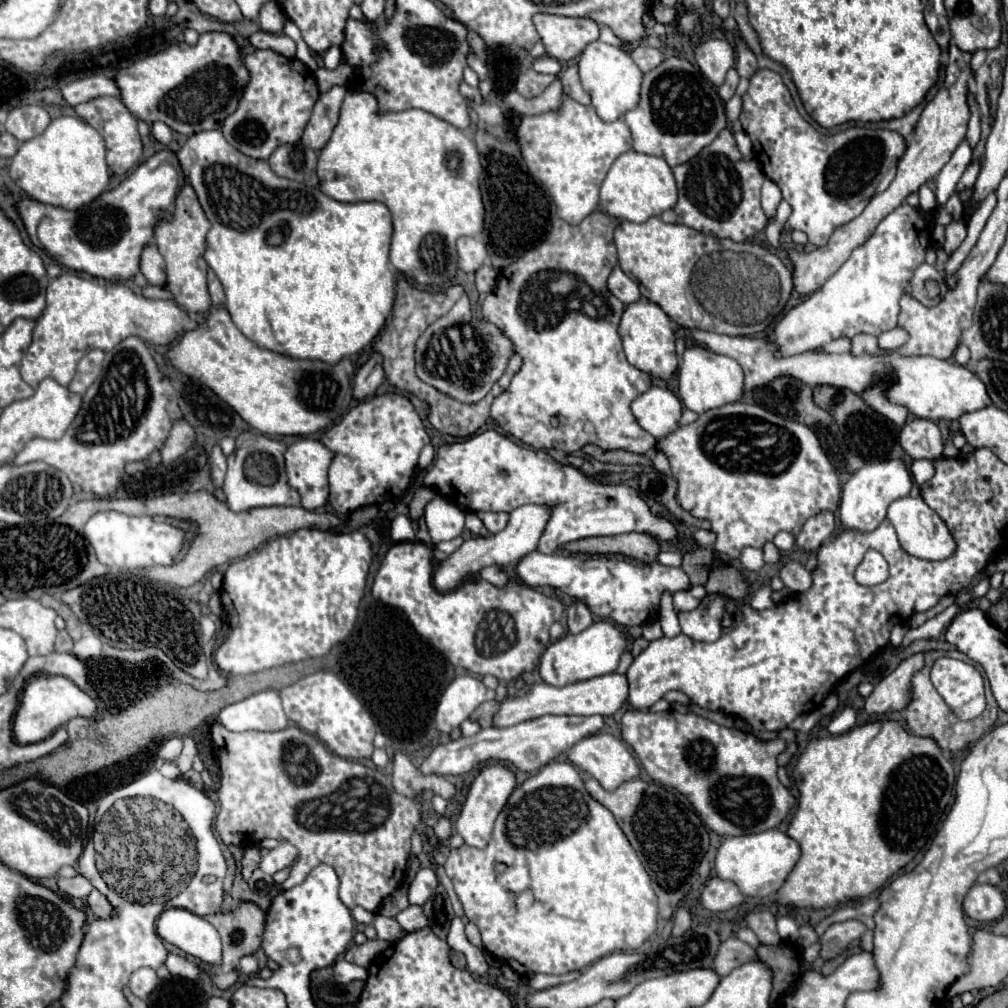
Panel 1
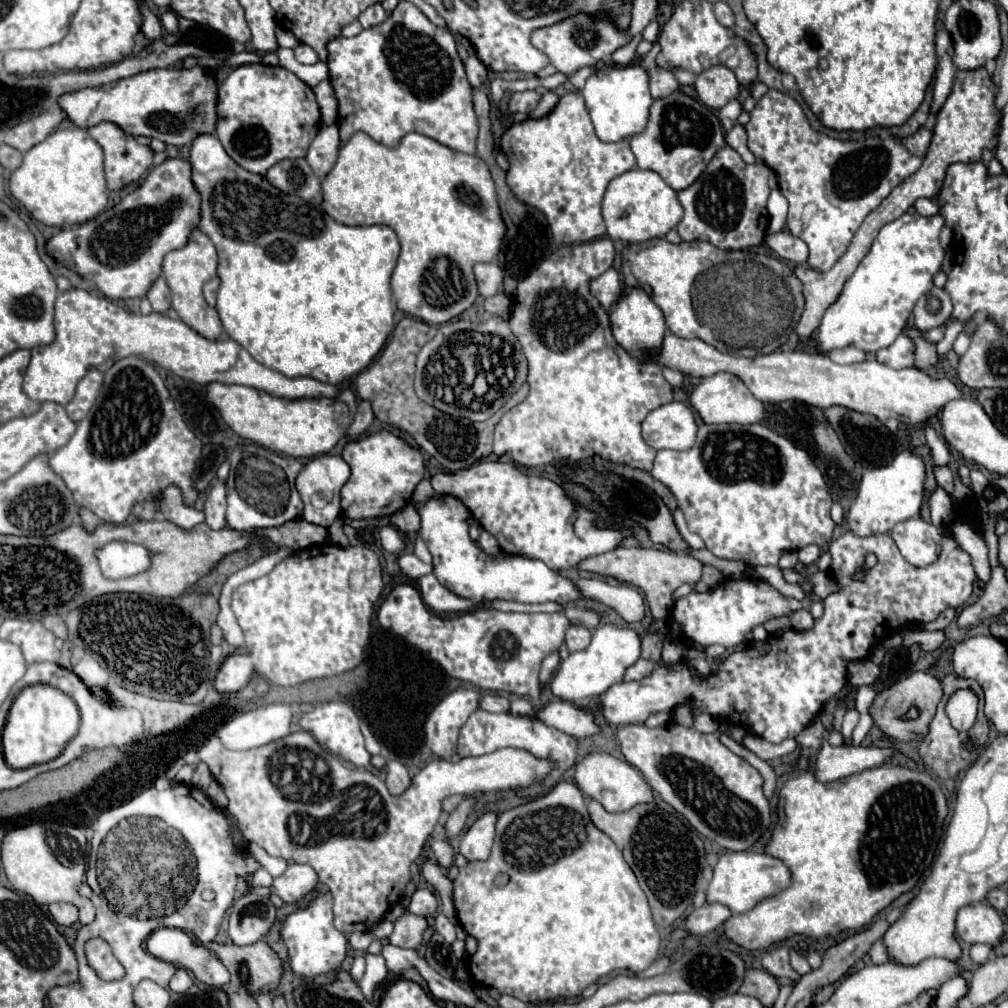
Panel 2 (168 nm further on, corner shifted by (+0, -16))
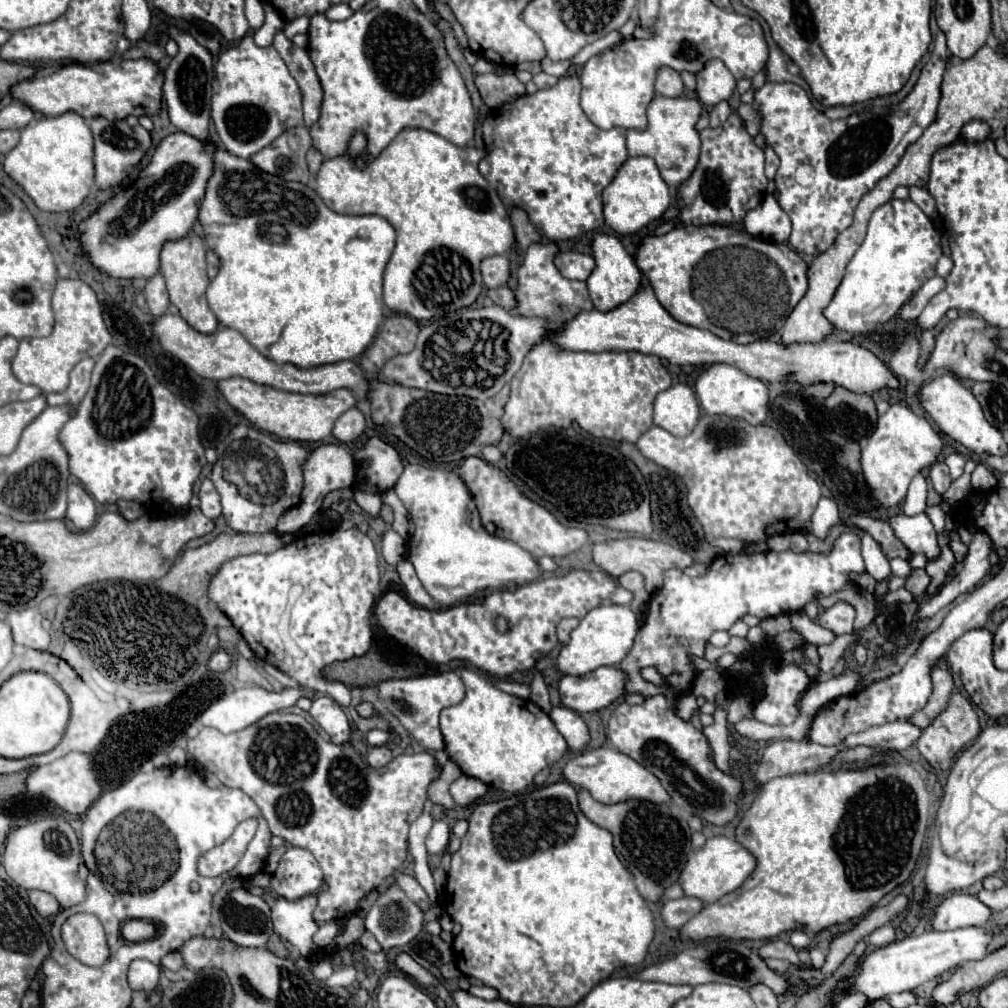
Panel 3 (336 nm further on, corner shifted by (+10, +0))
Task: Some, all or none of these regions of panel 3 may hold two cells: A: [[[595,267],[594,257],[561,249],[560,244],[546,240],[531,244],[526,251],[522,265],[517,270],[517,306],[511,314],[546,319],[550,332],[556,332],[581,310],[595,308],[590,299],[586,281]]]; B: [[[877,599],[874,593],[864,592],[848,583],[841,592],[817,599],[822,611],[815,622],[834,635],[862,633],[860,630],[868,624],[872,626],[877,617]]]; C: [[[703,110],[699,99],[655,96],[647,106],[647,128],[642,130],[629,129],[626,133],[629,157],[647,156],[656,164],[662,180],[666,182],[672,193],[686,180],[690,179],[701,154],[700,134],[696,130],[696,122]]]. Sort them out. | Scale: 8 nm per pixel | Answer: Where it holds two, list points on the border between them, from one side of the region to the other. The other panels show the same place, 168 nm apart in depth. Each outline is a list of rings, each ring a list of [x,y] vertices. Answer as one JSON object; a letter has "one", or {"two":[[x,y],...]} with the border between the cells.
{"A":{"two":[[561,249],[553,257],[555,267],[567,278],[584,281]]},"B":{"two":[[822,610],[838,601],[846,601],[855,611],[852,627],[856,632]]},"C":"one"}

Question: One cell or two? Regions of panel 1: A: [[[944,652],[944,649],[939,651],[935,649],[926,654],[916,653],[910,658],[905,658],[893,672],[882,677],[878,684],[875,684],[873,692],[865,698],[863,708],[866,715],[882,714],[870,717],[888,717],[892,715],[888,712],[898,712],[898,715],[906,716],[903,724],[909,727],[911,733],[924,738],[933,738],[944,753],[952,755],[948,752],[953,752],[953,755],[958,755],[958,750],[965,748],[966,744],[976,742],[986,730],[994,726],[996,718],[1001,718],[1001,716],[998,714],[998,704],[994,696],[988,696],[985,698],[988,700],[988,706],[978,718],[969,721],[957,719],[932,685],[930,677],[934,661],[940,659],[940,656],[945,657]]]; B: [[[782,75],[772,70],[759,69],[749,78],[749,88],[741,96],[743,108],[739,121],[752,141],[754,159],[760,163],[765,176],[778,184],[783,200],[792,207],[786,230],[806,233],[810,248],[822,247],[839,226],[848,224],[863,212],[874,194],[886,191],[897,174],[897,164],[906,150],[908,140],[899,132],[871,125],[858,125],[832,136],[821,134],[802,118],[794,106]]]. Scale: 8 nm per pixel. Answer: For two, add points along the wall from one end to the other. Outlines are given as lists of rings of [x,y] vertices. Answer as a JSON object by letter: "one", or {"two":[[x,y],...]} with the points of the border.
{"A":{"two":[[925,654],[923,667],[911,680],[911,699],[901,714]]},"B":"one"}

